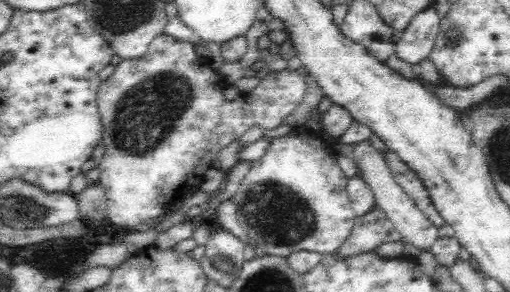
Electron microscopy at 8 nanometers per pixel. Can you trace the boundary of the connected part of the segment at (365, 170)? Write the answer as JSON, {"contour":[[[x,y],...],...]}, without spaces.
{"contour":[[[368,140],[356,141],[356,143],[352,143],[352,157],[359,167],[359,176],[370,186],[372,192],[374,192],[377,207],[384,212],[386,218],[390,219],[390,222],[397,228],[397,231],[400,231],[403,240],[421,251],[422,249],[425,249],[425,251],[430,250],[434,241],[439,239],[439,228],[433,225],[420,212],[416,203],[402,189],[402,186],[396,182],[382,153],[376,147],[372,146]]]}

